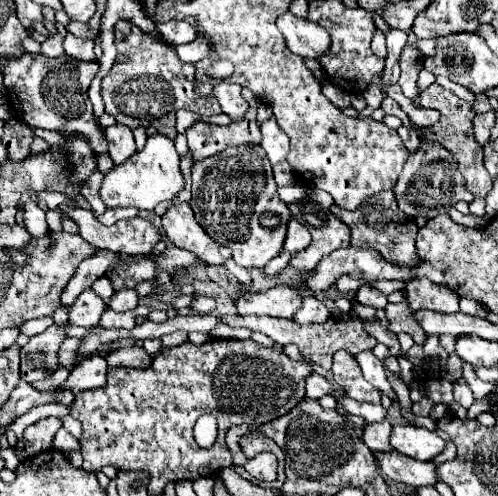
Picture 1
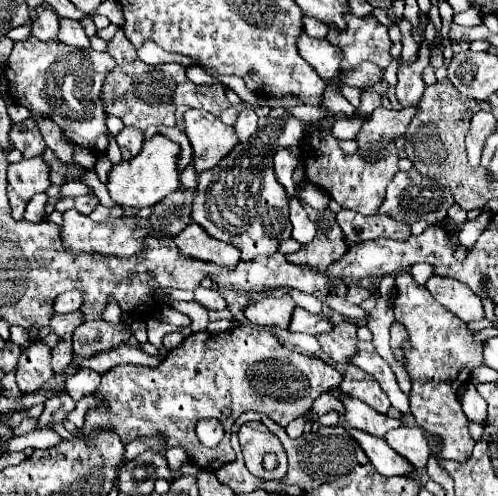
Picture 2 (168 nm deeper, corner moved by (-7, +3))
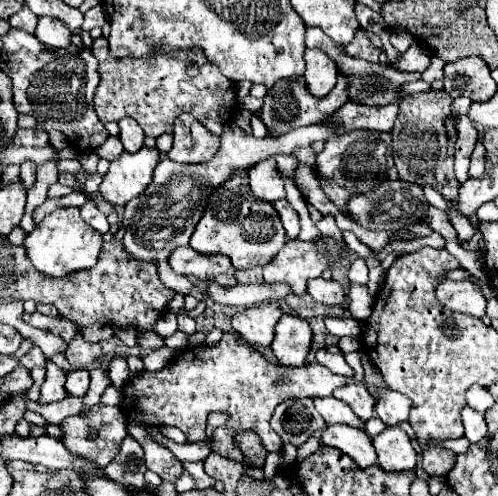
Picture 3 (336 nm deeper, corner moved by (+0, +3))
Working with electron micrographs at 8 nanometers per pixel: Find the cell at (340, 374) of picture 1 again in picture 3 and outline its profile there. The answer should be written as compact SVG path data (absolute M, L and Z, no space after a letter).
M346 384L334 392L334 398L346 402L364 422L374 416L374 398L370 396L364 384Z

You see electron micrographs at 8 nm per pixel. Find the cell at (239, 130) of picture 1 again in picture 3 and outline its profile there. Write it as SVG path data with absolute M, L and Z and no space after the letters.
M182 114L174 122L174 146L168 152L168 158L182 164L198 164L212 160L218 152L220 140L210 134L202 124L196 122L190 114Z

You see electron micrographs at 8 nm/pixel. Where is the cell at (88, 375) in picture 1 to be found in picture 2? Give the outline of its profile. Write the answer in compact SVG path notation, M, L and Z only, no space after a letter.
M79 368L79 372L67 380L65 388L67 388L69 396L75 402L79 402L83 396L87 396L87 394L91 394L91 392L97 390L99 380L101 380L99 372L91 370L91 368Z

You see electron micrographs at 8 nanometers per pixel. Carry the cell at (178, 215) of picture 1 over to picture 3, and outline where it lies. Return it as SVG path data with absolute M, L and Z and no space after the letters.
M190 246L176 248L176 252L170 256L168 262L176 274L182 274L188 278L192 276L198 280L212 280L232 266L228 256L222 256L222 254L204 256L194 252Z

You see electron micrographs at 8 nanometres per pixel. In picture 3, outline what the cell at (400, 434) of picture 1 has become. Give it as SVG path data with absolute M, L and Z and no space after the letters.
M386 428L378 436L372 438L378 466L386 472L400 472L400 470L414 470L416 466L416 450L412 440L402 428Z

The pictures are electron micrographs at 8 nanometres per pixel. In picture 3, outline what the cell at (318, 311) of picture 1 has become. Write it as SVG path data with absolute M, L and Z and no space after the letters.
M284 314L276 324L274 340L270 344L274 358L280 366L302 366L312 342L310 324L298 316Z

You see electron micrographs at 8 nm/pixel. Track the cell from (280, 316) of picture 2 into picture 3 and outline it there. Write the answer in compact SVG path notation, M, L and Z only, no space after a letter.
M262 302L250 306L232 316L232 330L250 346L270 346L274 326L278 324L282 310L276 302Z

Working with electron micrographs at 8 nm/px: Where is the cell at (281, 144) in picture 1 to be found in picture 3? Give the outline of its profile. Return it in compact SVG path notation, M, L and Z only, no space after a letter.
M266 158L262 160L258 166L254 166L248 174L250 178L250 192L254 198L258 200L266 200L266 202L274 202L278 198L284 198L284 182L278 174L278 166L274 158Z

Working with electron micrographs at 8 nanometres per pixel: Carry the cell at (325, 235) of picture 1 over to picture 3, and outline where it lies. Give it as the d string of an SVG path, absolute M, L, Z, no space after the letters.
M286 242L284 248L264 266L264 284L286 284L292 294L306 294L306 282L328 268L326 250L316 242Z

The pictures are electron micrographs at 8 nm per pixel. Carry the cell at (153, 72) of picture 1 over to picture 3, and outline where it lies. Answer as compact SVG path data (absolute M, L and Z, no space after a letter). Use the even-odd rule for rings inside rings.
M96 38L94 46L92 46L92 54L96 56L96 60L100 60L100 86L94 94L94 110L100 118L100 122L118 122L124 116L134 118L142 130L146 132L146 136L158 138L164 132L172 132L172 124L174 120L182 114L188 112L192 114L200 124L204 124L214 136L222 134L222 128L232 120L234 112L238 110L238 102L236 102L236 86L232 80L228 80L226 76L220 74L220 70L216 68L216 64L208 62L208 58L204 56L204 52L200 52L200 48L188 48L188 50L176 50L172 54L166 52L157 52L153 50L150 56L142 56L142 58L120 58L120 60L112 60L108 54L108 44L106 38ZM188 66L198 66L198 74L190 76L186 72Z

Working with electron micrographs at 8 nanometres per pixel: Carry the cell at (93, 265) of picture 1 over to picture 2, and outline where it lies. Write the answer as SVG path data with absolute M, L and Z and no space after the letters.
M69 290L65 292L65 298L63 294L55 300L55 312L59 314L67 314L67 312L75 312L83 306L83 292L75 292L75 290Z

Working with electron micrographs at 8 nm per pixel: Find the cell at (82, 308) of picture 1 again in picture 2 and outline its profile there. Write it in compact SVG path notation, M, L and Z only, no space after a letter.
M77 310L73 314L55 314L53 320L51 320L51 328L55 334L59 336L65 336L65 334L71 334L79 324L83 324L83 312Z

